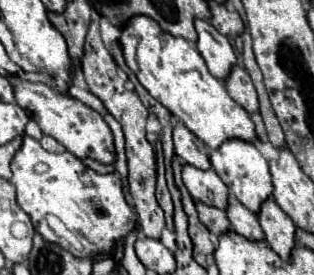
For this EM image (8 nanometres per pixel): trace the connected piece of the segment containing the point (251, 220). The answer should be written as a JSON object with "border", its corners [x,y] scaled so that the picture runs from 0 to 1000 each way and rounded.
{"border":[[[742,709],[729,716],[729,753],[723,753],[723,789],[736,804],[736,833],[774,862],[787,862],[793,876],[844,876],[838,862],[838,833],[818,804],[818,789],[774,753]]]}

